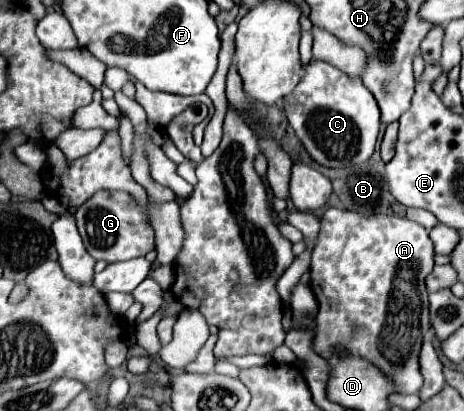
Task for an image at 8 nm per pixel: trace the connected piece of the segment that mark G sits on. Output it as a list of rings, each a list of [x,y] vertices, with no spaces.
[[[99,191],[75,211],[75,221],[85,249],[95,261],[125,261],[143,257],[153,249],[153,231],[143,215],[143,209],[127,193]]]

